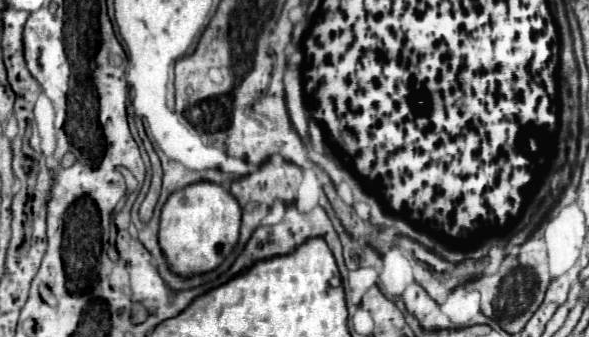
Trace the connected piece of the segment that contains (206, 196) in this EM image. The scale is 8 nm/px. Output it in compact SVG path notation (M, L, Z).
M207 180L193 182L173 192L161 210L161 250L169 256L173 272L181 272L181 276L209 272L217 268L233 250L239 238L239 224L241 206L227 188Z

